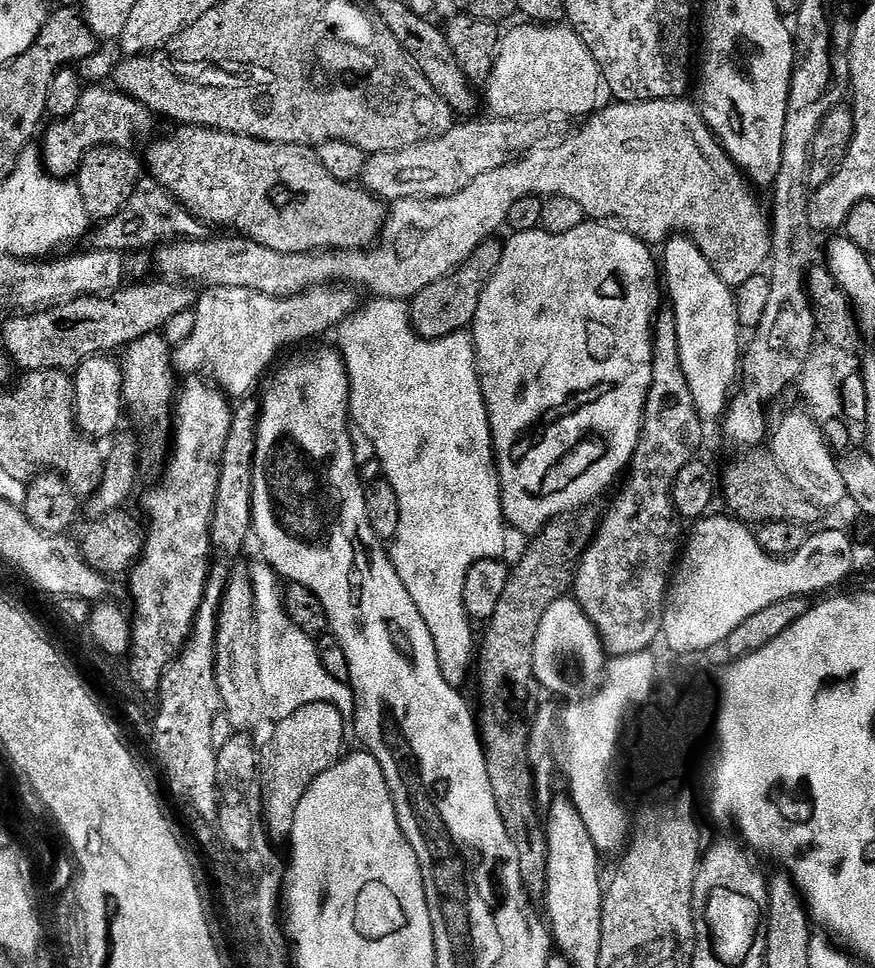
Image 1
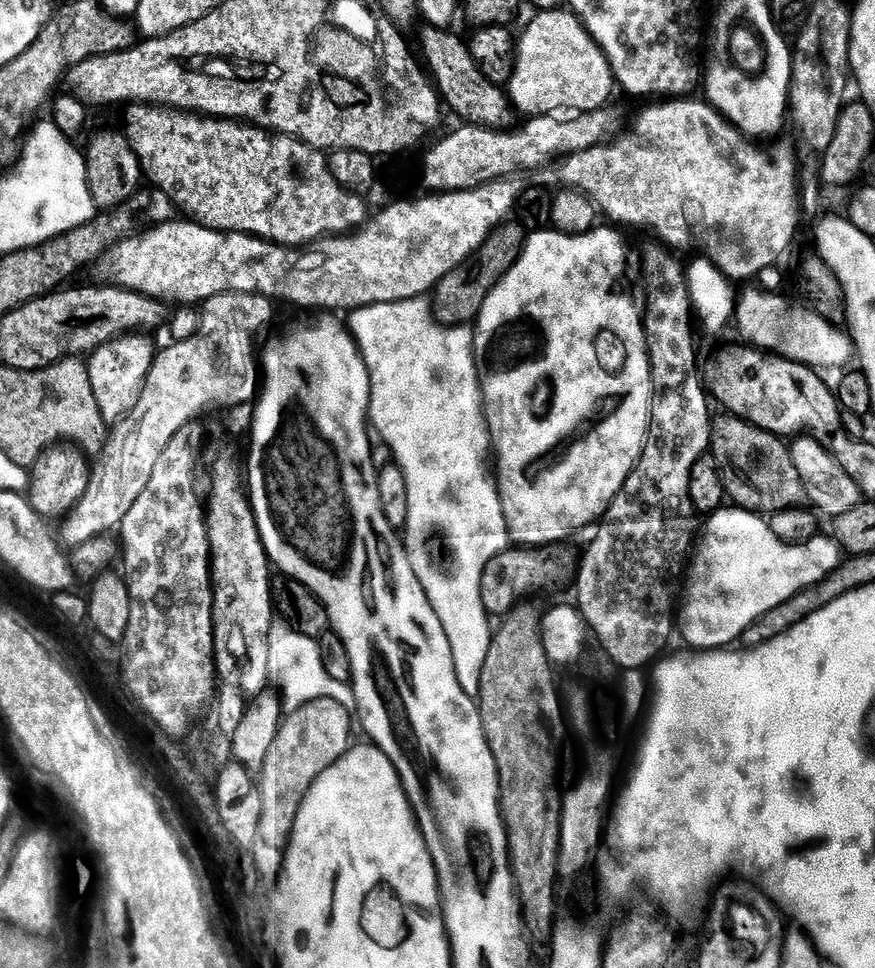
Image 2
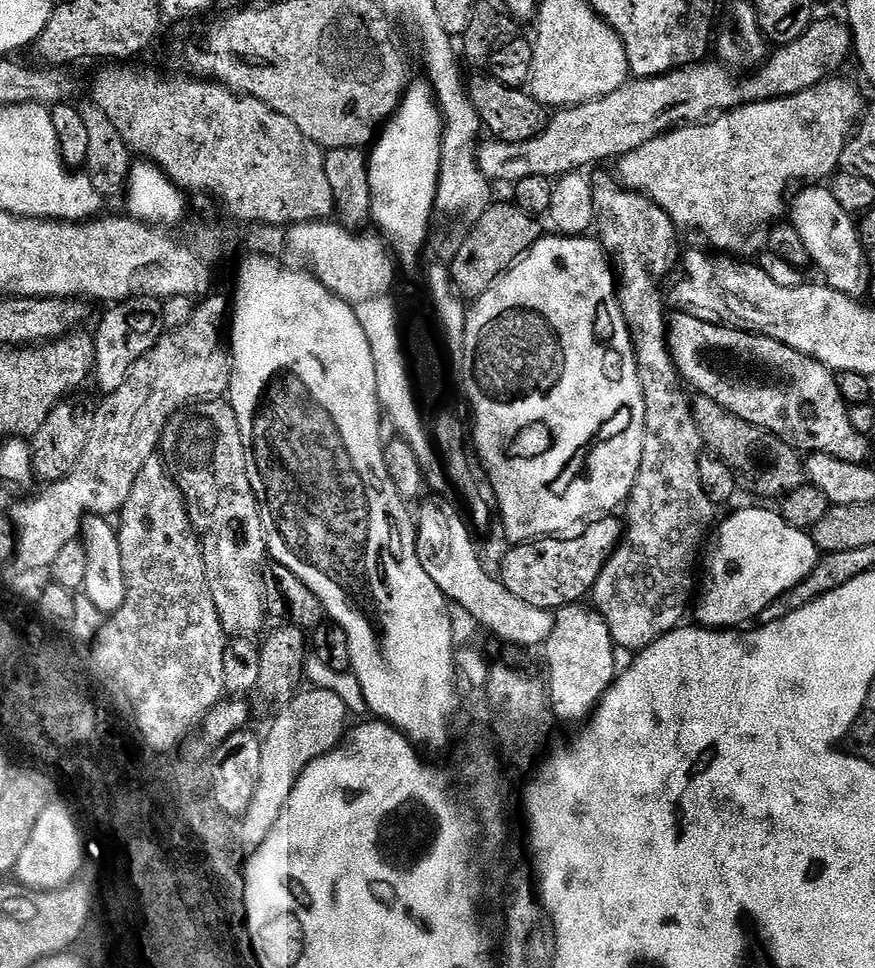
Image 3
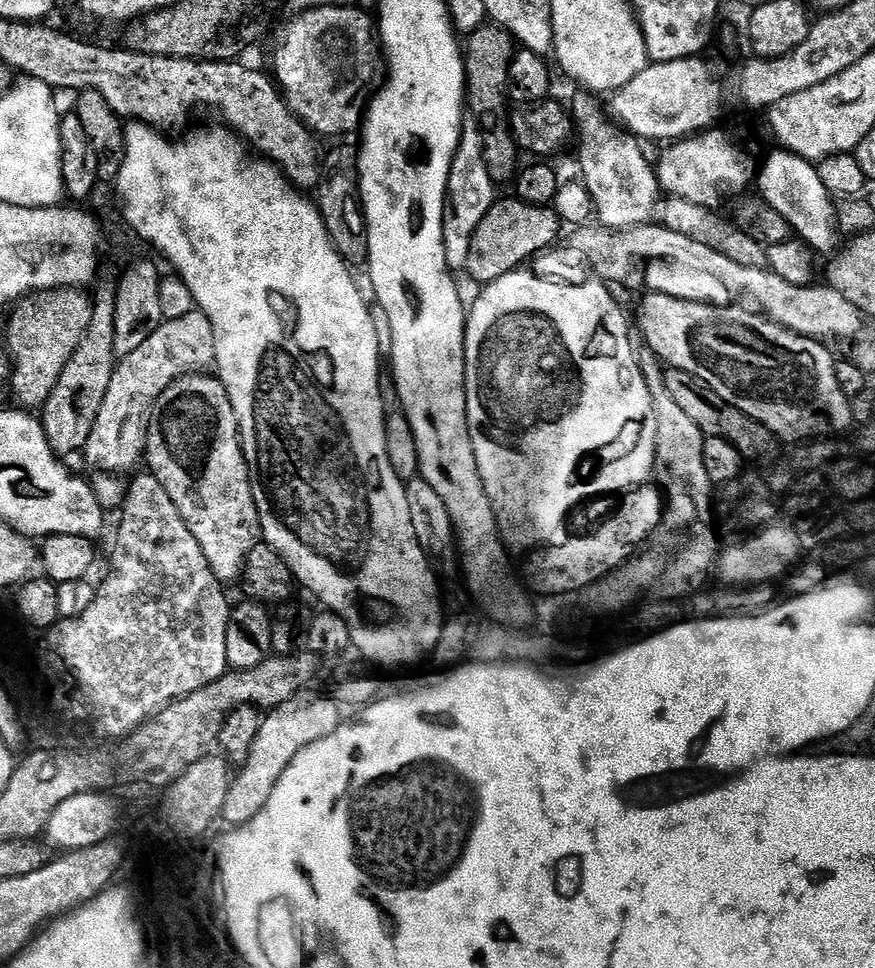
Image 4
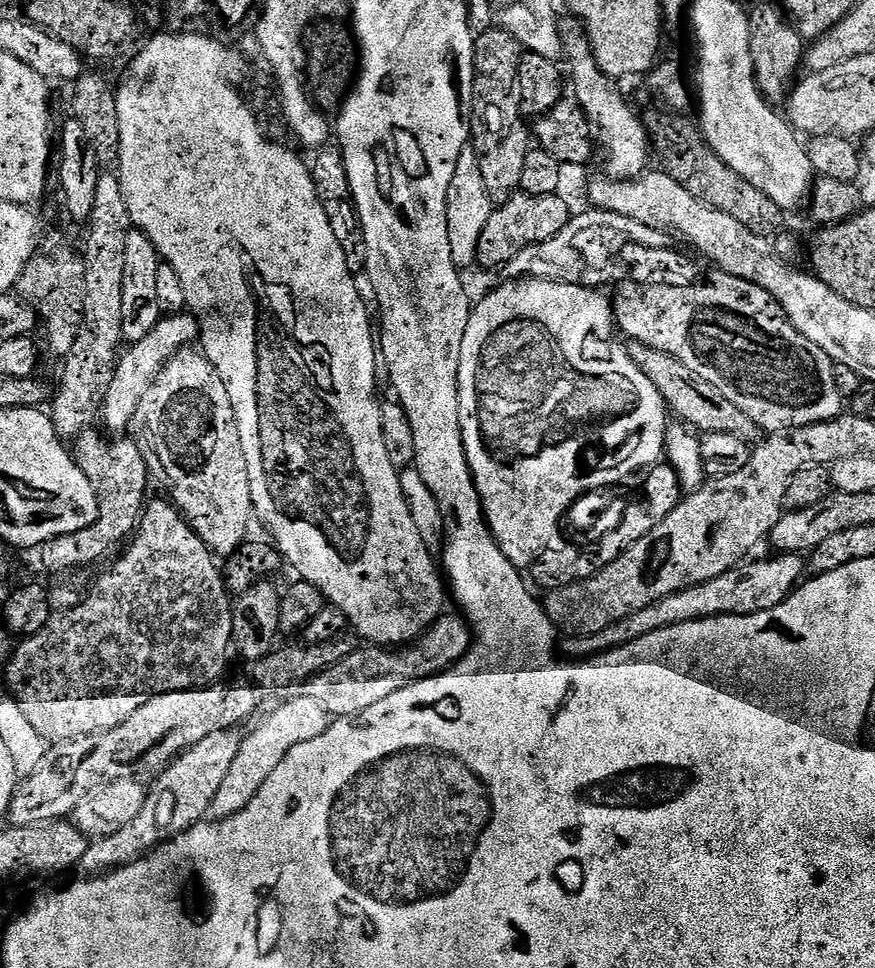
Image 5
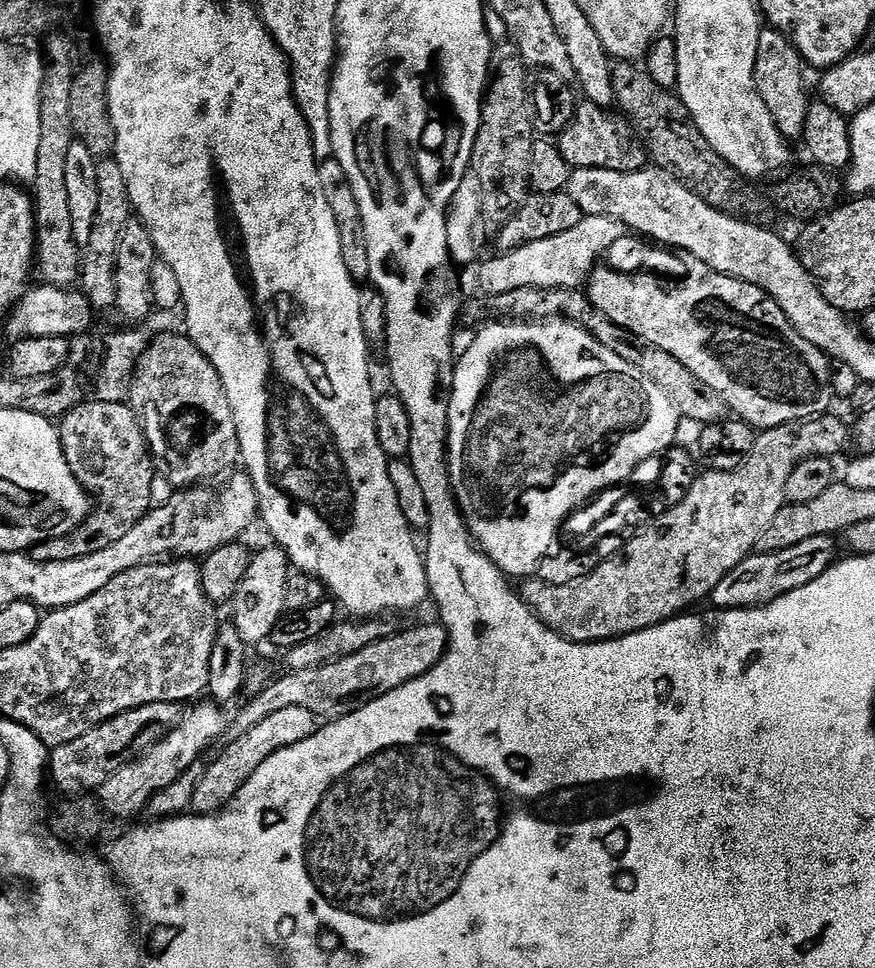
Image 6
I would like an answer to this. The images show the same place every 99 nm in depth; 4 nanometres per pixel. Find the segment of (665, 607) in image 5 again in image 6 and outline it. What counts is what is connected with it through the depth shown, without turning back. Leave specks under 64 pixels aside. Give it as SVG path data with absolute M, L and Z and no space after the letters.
M835 535L808 536L802 542L798 542L798 546L781 548L779 552L757 551L755 554L747 556L742 562L738 562L738 566L734 566L734 570L730 570L730 574L726 574L726 578L722 578L722 582L718 582L718 586L714 586L710 597L711 607L716 610L725 608L761 608L763 604L769 604L786 594L790 594L790 590L798 590L802 586L814 582L827 568L837 563L836 544L838 548L838 540Z

